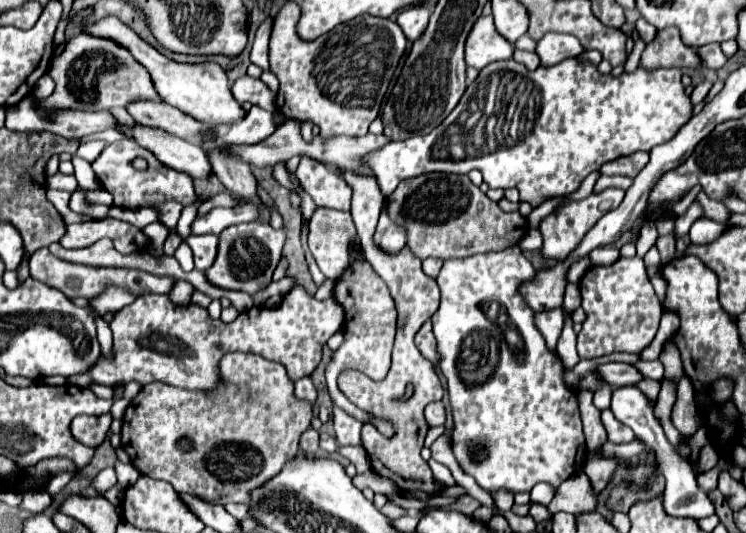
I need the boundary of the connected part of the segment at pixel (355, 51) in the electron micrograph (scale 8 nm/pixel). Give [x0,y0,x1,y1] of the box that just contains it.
[270,2,408,138]

